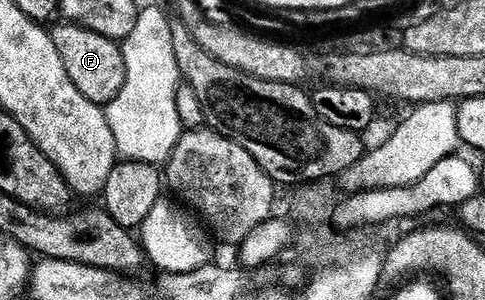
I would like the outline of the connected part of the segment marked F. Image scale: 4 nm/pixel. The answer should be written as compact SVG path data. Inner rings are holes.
M62 21L55 31L49 32L48 43L53 51L60 53L60 61L64 63L64 70L72 85L76 85L76 89L80 89L80 93L84 93L88 101L105 105L116 98L124 83L126 70L122 60L122 48L115 40L95 31L88 31L79 23Z

